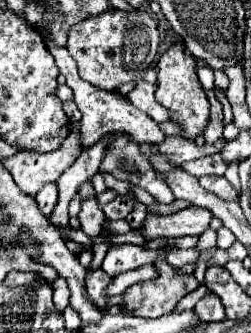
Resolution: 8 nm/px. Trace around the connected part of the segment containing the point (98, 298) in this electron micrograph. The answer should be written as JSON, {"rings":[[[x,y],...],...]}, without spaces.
{"rings":[[[97,269],[97,271],[91,271],[85,281],[87,281],[89,301],[93,301],[93,305],[97,305],[97,309],[107,311],[107,299],[109,297],[105,297],[105,287],[109,285],[111,277],[105,275],[103,269]]]}

